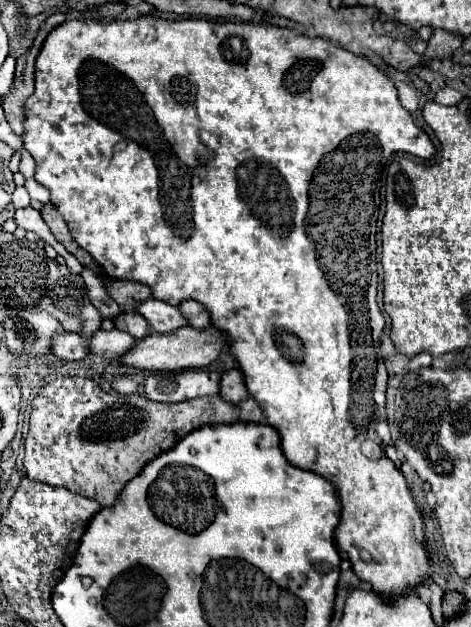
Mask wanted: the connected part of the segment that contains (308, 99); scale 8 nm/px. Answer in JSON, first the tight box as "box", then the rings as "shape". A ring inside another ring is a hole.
{"box":[22,16,436,602],"shape":[[[140,16],[136,20],[122,20],[122,22],[98,22],[98,20],[68,20],[60,26],[56,26],[48,38],[44,40],[42,44],[42,50],[38,54],[38,60],[36,60],[36,90],[34,94],[26,100],[26,120],[24,120],[24,134],[22,134],[22,140],[24,140],[24,148],[32,154],[32,158],[36,160],[36,180],[46,186],[50,190],[50,196],[52,196],[52,204],[58,208],[58,212],[62,214],[62,218],[66,220],[74,240],[78,242],[80,248],[84,248],[104,270],[106,270],[106,276],[108,278],[118,278],[118,280],[130,280],[130,282],[140,282],[140,284],[146,284],[150,286],[154,298],[166,302],[166,304],[174,304],[178,306],[182,300],[198,300],[202,302],[208,312],[210,312],[210,318],[212,318],[212,324],[222,330],[224,334],[228,334],[228,342],[232,346],[232,354],[236,356],[242,372],[244,372],[244,382],[248,386],[248,392],[252,394],[252,398],[260,404],[264,416],[266,416],[266,422],[278,430],[280,438],[282,438],[282,452],[284,456],[288,458],[290,464],[302,468],[302,470],[310,470],[314,474],[320,474],[324,476],[326,480],[330,480],[340,496],[340,504],[342,504],[342,516],[340,516],[340,524],[336,528],[336,544],[338,544],[338,550],[340,554],[344,552],[346,558],[350,560],[352,564],[352,570],[354,574],[362,580],[362,582],[368,582],[372,586],[372,592],[376,592],[378,596],[382,596],[386,602],[392,600],[394,596],[408,596],[410,592],[416,594],[416,590],[424,584],[426,576],[430,574],[430,544],[426,540],[426,534],[424,534],[424,516],[420,512],[420,508],[416,506],[416,502],[412,500],[412,494],[408,490],[408,484],[406,484],[406,478],[404,474],[396,468],[396,464],[388,458],[388,456],[382,456],[380,460],[370,460],[366,458],[362,452],[360,452],[360,444],[364,440],[374,440],[378,442],[380,446],[388,446],[390,444],[390,430],[388,430],[388,422],[386,422],[386,380],[388,380],[388,372],[384,368],[384,360],[378,352],[378,342],[380,342],[380,334],[382,334],[382,328],[384,328],[384,318],[380,314],[380,308],[378,308],[378,302],[376,302],[376,294],[378,294],[378,272],[376,272],[376,220],[378,220],[378,214],[380,214],[380,205],[382,201],[386,204],[386,178],[388,178],[388,168],[390,164],[385,167],[385,178],[382,177],[380,180],[380,174],[382,174],[382,166],[386,164],[388,156],[394,154],[394,152],[406,152],[406,154],[414,154],[418,158],[430,160],[436,155],[434,144],[430,142],[430,138],[426,136],[424,130],[420,130],[410,112],[400,104],[398,100],[398,92],[394,88],[394,84],[374,66],[368,62],[368,58],[364,56],[356,56],[324,38],[308,38],[308,36],[296,36],[292,34],[292,30],[288,28],[278,28],[278,26],[268,26],[268,24],[252,24],[252,22],[244,22],[244,24],[232,24],[232,22],[208,22],[208,20],[180,20],[180,22],[172,22],[172,20],[162,20],[162,18],[154,18],[154,16]],[[318,174],[328,174],[328,182],[316,182],[316,176]],[[370,180],[376,182],[376,186],[370,186]],[[286,198],[292,202],[288,208],[284,208],[284,202]],[[362,552],[368,552],[370,554],[370,562],[364,562],[360,558]]]}

